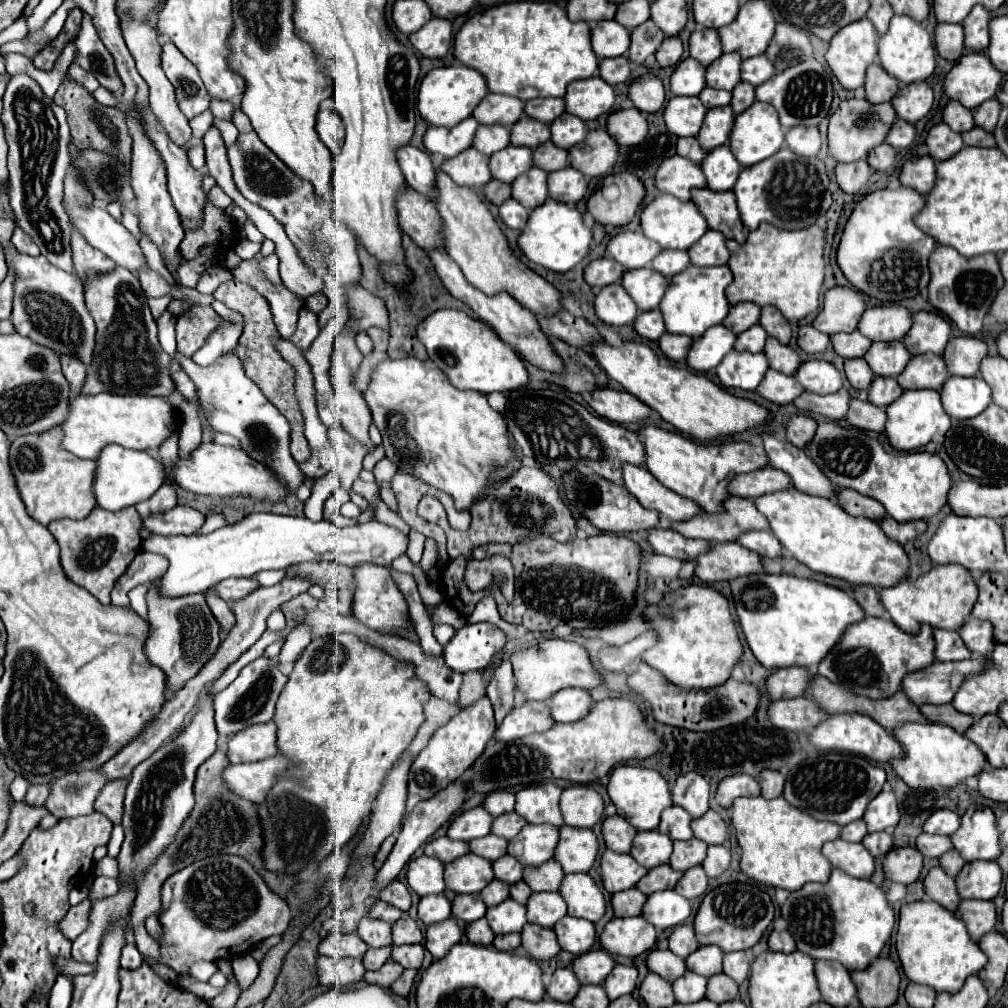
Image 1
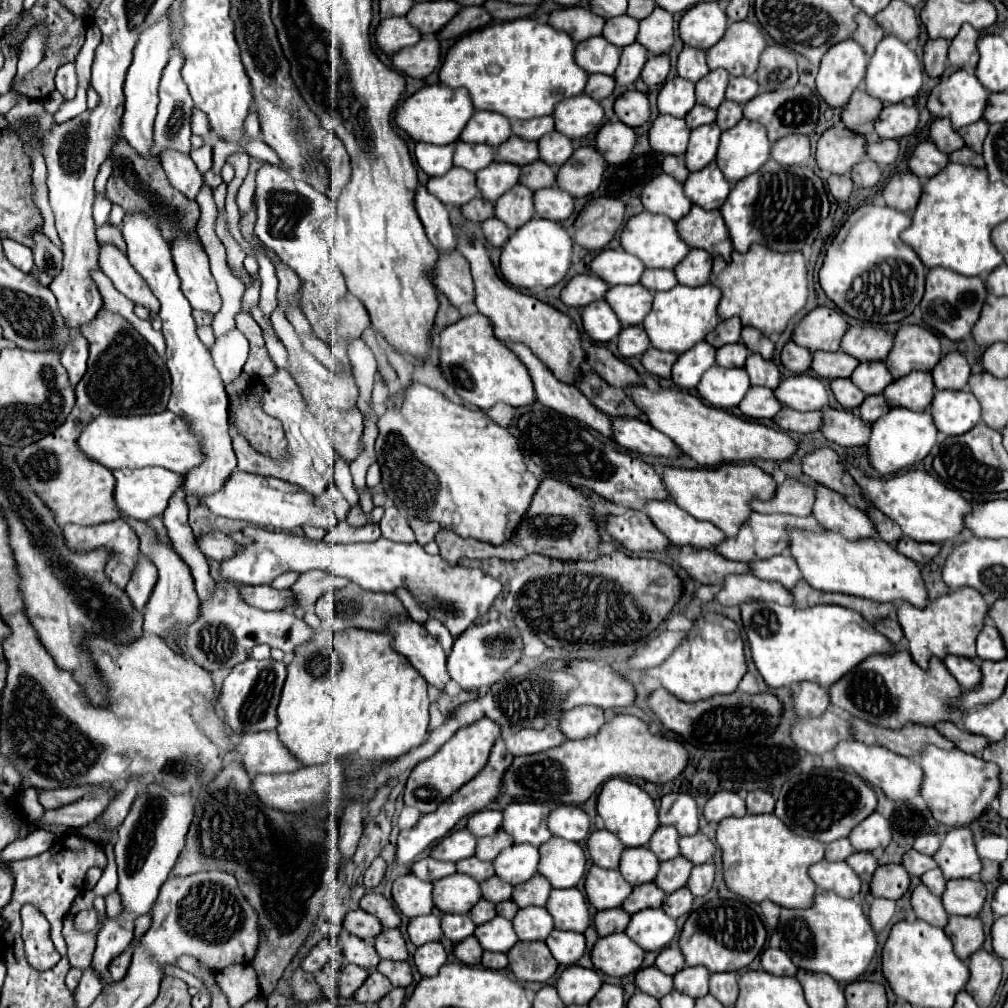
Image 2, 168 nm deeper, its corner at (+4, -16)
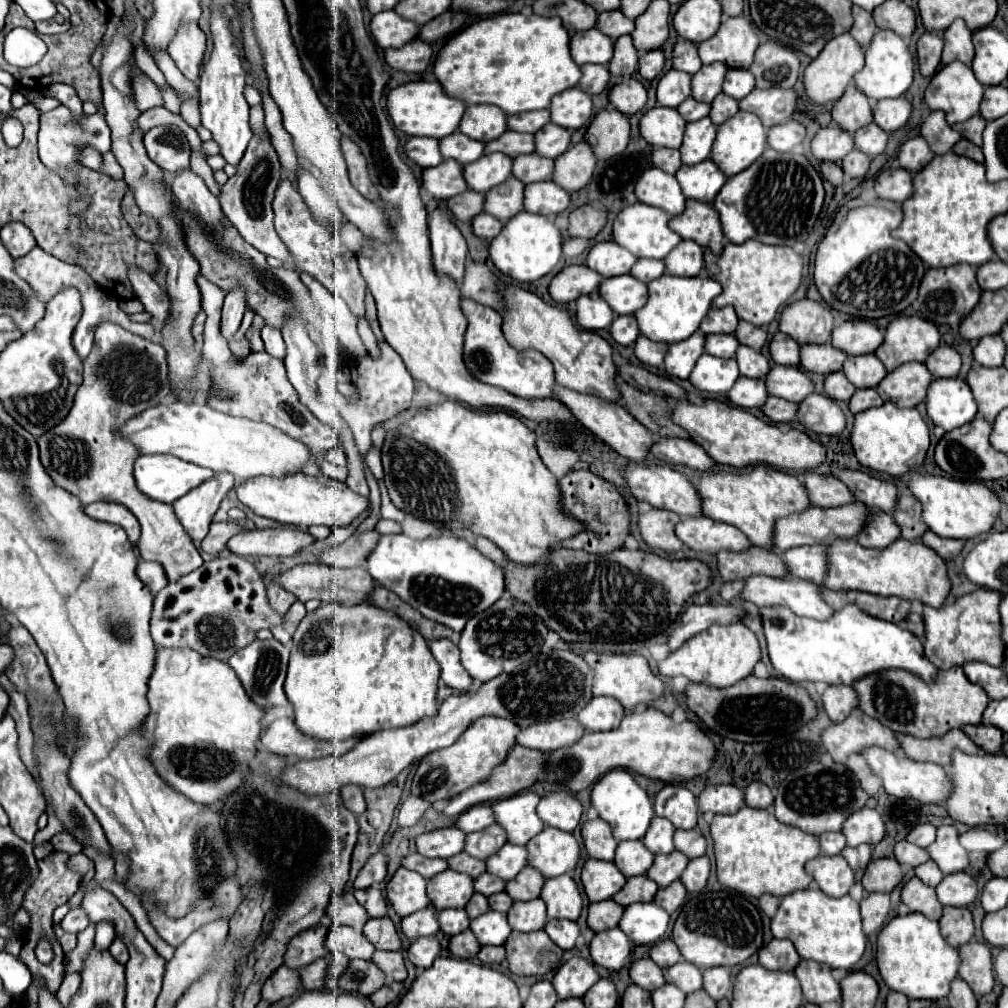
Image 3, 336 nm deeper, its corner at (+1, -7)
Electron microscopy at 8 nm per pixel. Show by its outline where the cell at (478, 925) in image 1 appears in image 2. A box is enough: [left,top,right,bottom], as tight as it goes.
[453,936,483,966]

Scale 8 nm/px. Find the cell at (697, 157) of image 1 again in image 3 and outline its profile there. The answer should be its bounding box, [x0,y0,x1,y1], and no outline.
[652,149,682,175]

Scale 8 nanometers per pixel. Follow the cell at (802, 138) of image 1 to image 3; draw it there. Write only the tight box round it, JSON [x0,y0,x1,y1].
[766,121,806,153]

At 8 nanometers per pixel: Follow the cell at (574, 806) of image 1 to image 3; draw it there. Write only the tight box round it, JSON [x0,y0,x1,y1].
[538,791,582,831]

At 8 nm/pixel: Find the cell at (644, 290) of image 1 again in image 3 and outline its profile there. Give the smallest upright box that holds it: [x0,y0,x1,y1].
[598,275,648,315]

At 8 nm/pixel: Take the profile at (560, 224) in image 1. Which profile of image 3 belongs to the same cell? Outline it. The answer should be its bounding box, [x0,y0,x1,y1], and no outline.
[490,211,562,283]

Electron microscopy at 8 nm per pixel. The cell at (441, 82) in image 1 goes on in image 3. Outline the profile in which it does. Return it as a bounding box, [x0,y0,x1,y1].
[386,81,466,139]

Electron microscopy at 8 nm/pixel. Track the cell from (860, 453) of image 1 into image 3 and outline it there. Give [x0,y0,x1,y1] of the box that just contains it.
[908,473,1002,541]

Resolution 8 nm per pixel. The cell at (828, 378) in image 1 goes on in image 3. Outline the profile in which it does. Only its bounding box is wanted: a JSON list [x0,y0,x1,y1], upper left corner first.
[764,365,814,403]

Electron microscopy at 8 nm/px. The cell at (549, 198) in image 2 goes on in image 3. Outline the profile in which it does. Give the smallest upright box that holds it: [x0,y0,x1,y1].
[524,181,570,215]

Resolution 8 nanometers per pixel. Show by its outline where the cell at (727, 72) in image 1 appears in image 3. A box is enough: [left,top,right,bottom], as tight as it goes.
[692,63,728,103]

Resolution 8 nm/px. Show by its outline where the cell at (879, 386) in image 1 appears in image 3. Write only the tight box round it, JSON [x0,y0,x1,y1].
[848,389,884,413]

